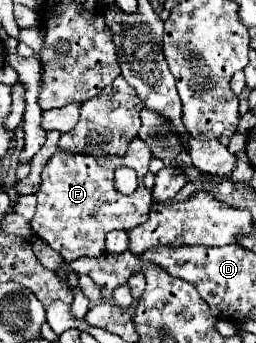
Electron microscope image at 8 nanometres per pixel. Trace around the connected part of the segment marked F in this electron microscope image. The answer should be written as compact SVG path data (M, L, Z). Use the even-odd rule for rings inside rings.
M138 137L130 143L128 153L120 159L92 159L90 155L64 155L64 151L58 151L42 171L42 187L36 193L38 205L30 227L68 263L80 257L102 255L106 251L104 241L108 231L130 231L148 219L152 209L152 195L148 195L142 179L148 173L150 157L152 153ZM118 167L132 167L138 173L138 189L132 195L122 195L114 189L112 173Z

